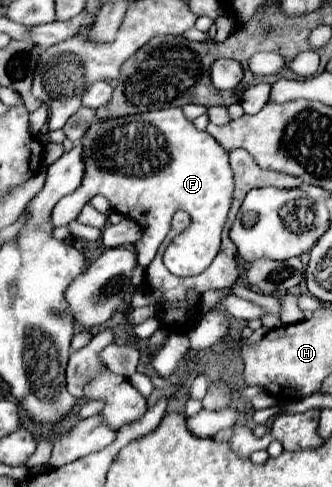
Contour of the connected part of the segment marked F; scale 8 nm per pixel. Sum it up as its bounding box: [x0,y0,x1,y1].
[50,107,234,277]

